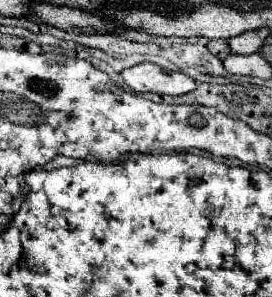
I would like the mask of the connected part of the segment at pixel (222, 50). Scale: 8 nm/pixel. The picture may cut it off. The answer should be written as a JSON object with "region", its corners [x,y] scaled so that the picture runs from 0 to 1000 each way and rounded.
{"region":[[[772,135],[765,141],[765,168],[787,182],[787,189],[801,189],[809,202],[824,202],[853,168],[846,168],[846,148],[831,141],[831,135]]]}

